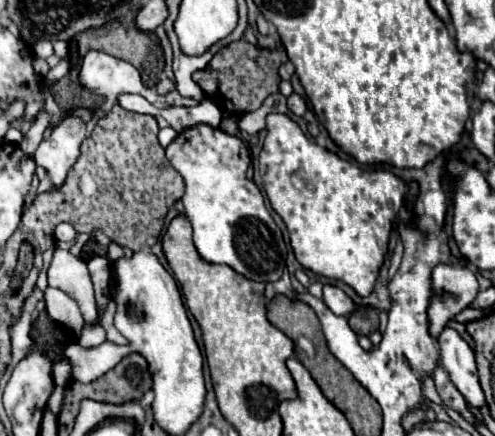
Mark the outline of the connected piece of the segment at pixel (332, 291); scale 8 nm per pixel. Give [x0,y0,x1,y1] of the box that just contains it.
[322,284,356,316]

